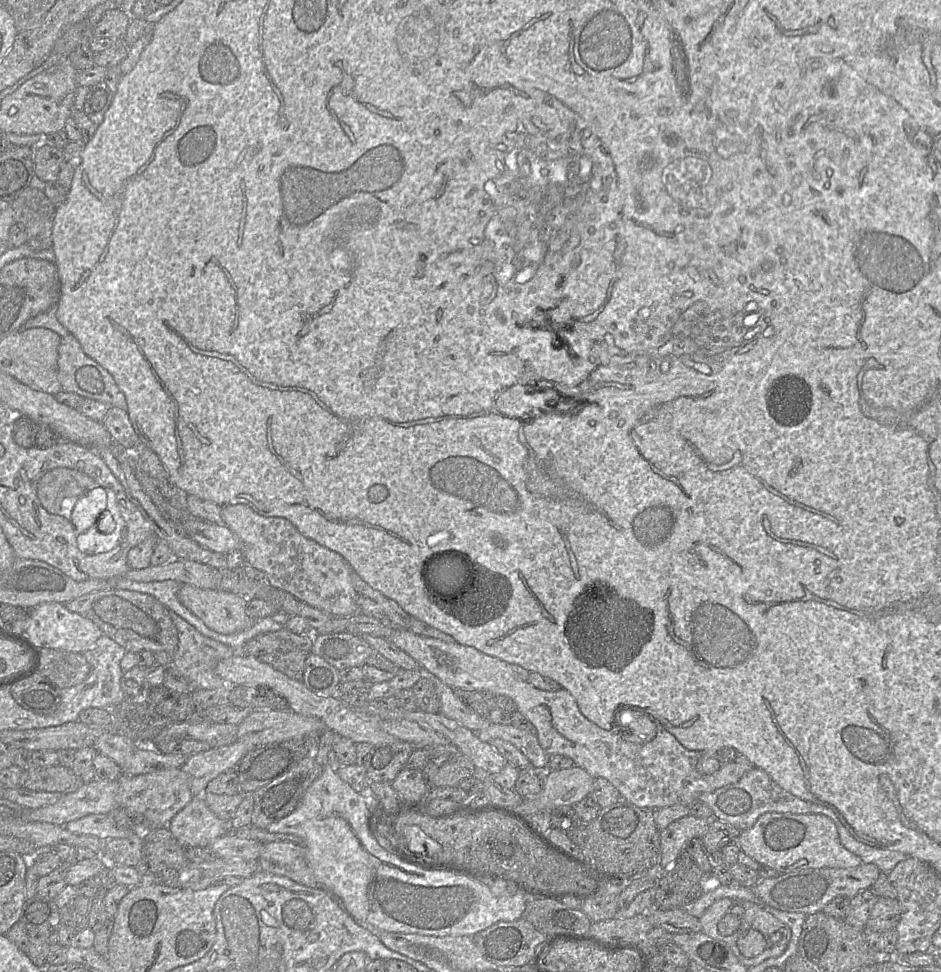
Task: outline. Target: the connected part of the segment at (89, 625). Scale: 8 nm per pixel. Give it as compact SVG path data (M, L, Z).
M58 602L42 603L33 608L25 634L39 648L52 648L76 653L83 653L90 649L103 635L94 622L68 610L64 604Z

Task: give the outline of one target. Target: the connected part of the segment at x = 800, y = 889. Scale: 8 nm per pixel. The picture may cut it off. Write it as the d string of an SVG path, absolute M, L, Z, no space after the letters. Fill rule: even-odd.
M865 863L855 868L795 870L775 878L760 879L751 889L762 904L784 912L810 915L822 911L836 897L844 896L851 899L859 892L871 889L880 873L876 865Z

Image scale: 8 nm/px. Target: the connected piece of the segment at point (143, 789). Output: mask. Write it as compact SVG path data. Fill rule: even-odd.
M181 768L155 770L140 775L123 774L118 781L119 807L142 814L150 829L167 827L171 819L194 797L190 788L190 777Z

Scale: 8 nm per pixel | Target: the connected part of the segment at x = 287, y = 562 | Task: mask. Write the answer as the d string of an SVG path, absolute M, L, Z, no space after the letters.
M244 504L221 506L224 524L239 541L237 558L267 575L269 584L331 616L361 614L358 593L351 582L351 566L338 553L302 535L282 517L265 517Z

